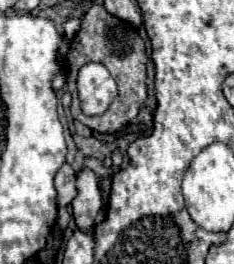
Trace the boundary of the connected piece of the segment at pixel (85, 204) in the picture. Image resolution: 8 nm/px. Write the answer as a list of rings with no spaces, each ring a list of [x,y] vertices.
[[[84,167],[82,171],[76,173],[76,189],[78,189],[78,195],[72,201],[76,225],[82,231],[94,231],[94,219],[100,211],[102,197],[98,187],[98,177],[94,175],[92,169]]]

